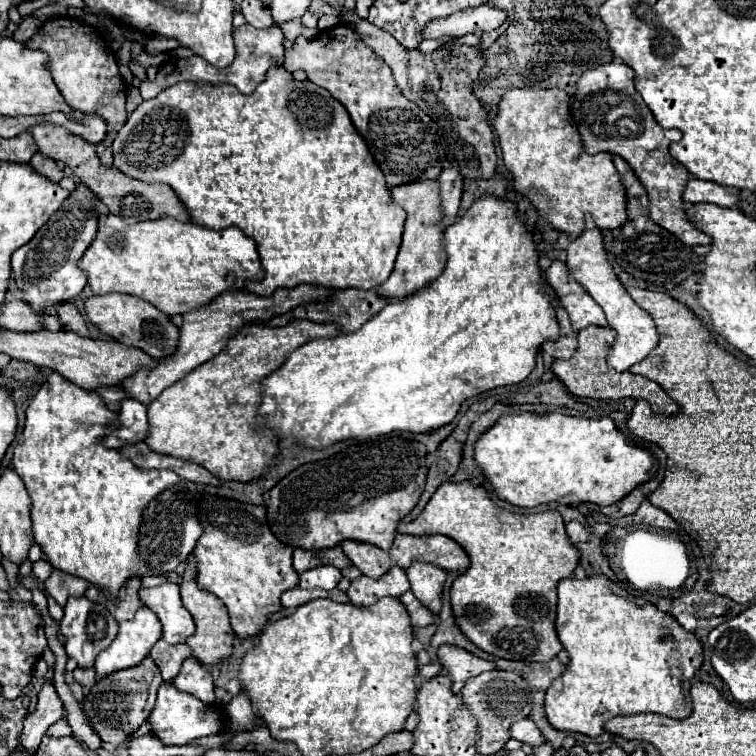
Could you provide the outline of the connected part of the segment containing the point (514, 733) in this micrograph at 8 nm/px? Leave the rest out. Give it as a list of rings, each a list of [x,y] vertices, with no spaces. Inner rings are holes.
[[[528,717],[510,725],[510,739],[518,739],[520,743],[528,743],[530,747],[544,743],[538,727],[534,727],[534,721]]]

